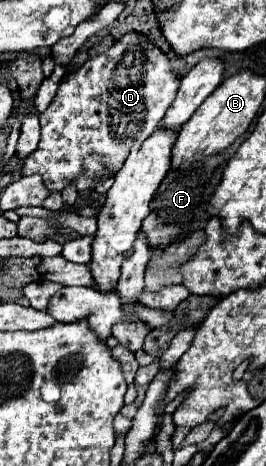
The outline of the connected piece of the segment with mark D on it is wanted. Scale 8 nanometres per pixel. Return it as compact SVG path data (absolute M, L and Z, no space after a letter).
M128 32L104 54L90 58L76 72L70 72L58 88L50 106L40 114L42 136L38 148L24 160L22 174L40 174L50 192L62 190L70 180L78 182L78 192L86 196L94 188L94 180L116 172L126 160L130 148L140 146L164 118L180 86L180 78L172 68L172 60L154 42L140 32Z

